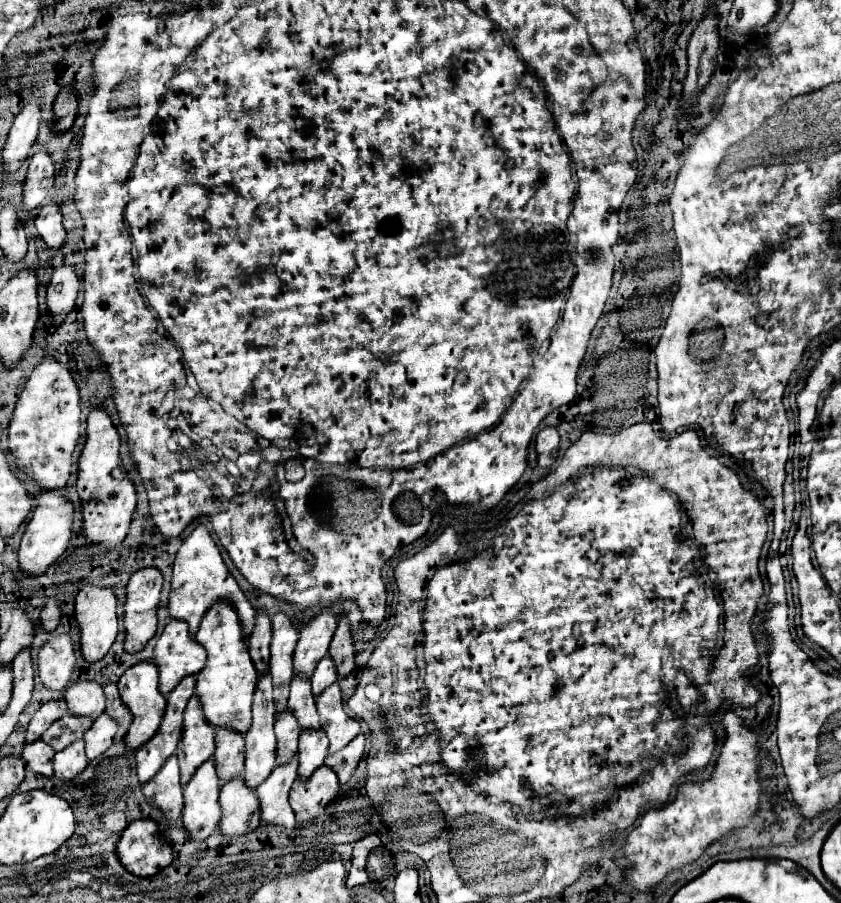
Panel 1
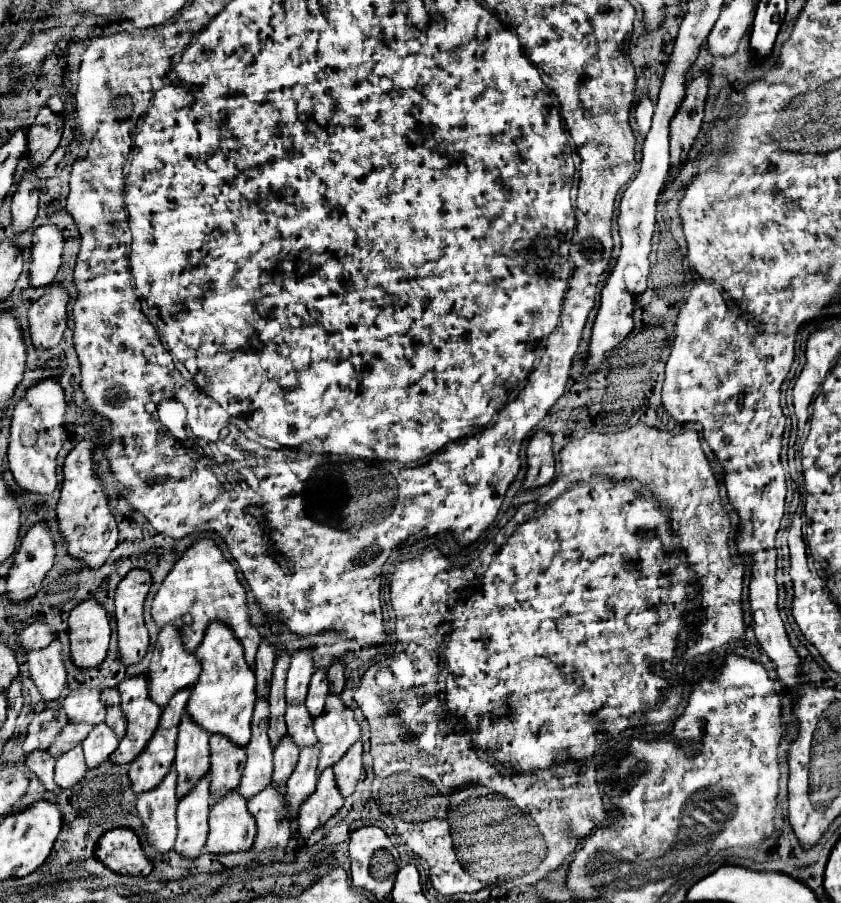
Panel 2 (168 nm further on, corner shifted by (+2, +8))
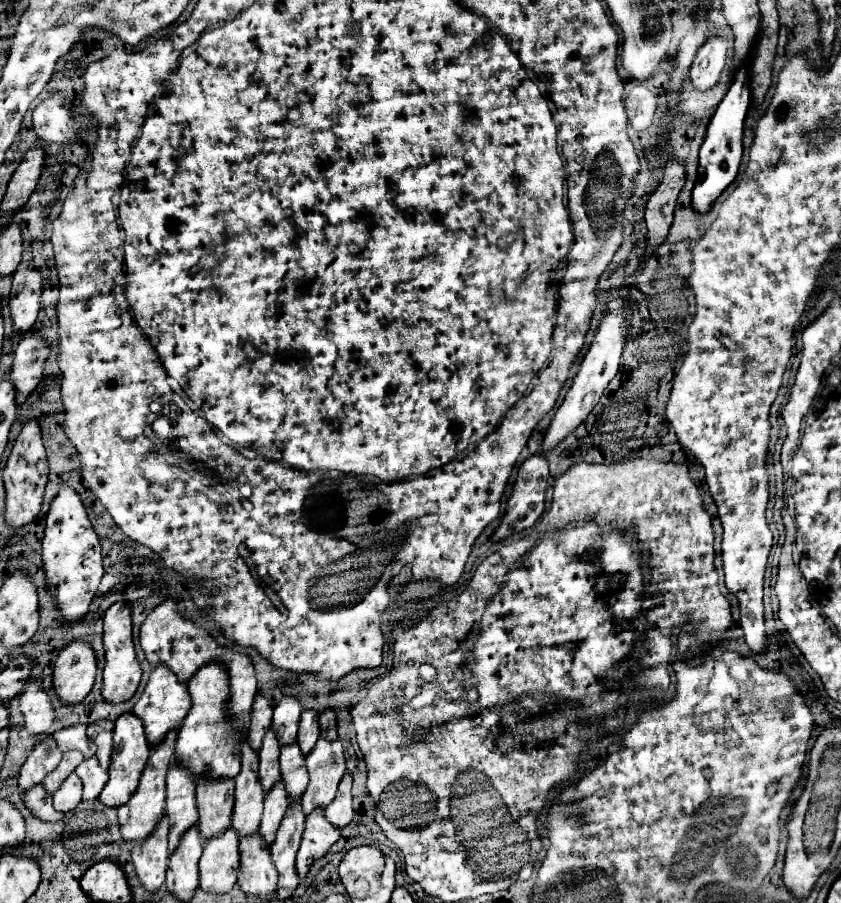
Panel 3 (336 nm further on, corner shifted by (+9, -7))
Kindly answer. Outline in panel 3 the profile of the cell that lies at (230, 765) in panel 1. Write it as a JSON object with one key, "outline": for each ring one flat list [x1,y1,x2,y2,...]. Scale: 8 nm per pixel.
{"outline":[[234,779,198,781,196,805,200,813,200,835,212,839,230,827,234,807]]}

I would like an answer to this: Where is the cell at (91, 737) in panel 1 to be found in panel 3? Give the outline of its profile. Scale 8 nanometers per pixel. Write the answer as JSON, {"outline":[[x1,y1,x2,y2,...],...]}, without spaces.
{"outline":[[90,757,90,759,82,761,76,767,76,775,84,783,84,801,88,801,88,803,96,801,100,791,104,789,104,783,108,783,108,773,98,765,96,757]]}

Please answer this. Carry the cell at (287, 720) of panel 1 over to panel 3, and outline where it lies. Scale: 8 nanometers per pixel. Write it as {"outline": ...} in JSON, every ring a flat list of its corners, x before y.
{"outline":[[280,781,278,785,274,785,274,789,264,799,264,817,262,817,262,823,258,829,264,843,270,843,270,845,274,843,276,831,284,819,286,809,288,809,288,797,286,797,284,783]]}

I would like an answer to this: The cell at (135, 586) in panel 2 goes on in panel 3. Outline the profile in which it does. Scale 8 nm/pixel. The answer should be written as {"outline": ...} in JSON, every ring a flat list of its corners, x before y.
{"outline":[[114,603,104,615,104,655,106,655,106,665,104,665,102,699,108,703,128,701,136,693,142,677,142,669,136,659,132,643,132,621,130,621,128,603]]}

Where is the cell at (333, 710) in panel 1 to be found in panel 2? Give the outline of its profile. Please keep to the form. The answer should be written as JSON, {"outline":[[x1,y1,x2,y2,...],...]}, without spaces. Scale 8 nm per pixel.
{"outline":[[327,694,325,710,321,716,315,716,313,728,321,742,319,774,327,766,333,766,347,752,347,748,361,738,361,726,355,720,353,710,347,708,335,694]]}

